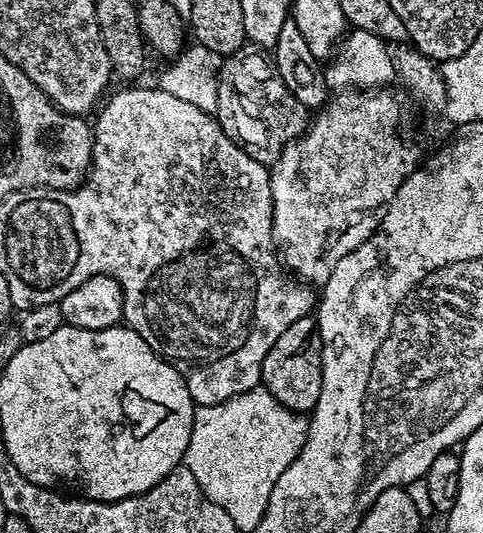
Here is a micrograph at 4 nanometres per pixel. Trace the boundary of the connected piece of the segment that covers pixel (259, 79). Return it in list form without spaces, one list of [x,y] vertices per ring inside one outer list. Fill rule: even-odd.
[[[248,51],[236,52],[219,65],[218,102],[214,115],[222,130],[243,146],[246,154],[271,166],[289,140],[299,140],[308,131],[310,109],[294,98],[273,61],[263,51]]]

